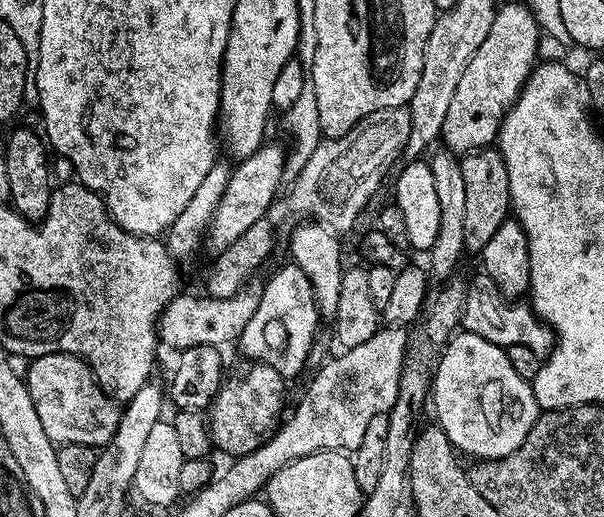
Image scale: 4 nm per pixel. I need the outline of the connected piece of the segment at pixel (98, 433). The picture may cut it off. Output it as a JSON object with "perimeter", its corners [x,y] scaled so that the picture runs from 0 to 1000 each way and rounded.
{"perimeter":[[[89,681],[56,691],[41,718],[41,741],[48,770],[55,770],[55,793],[68,809],[68,826],[93,863],[139,859],[167,870],[184,853],[197,822],[200,789],[157,737],[144,698],[131,689]]]}

